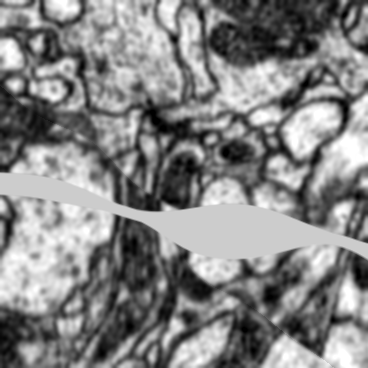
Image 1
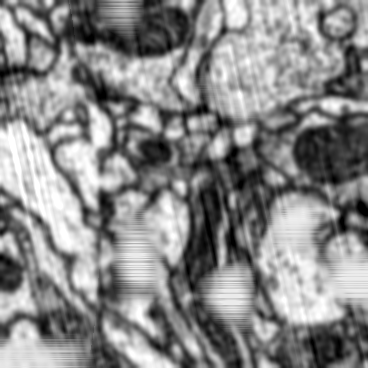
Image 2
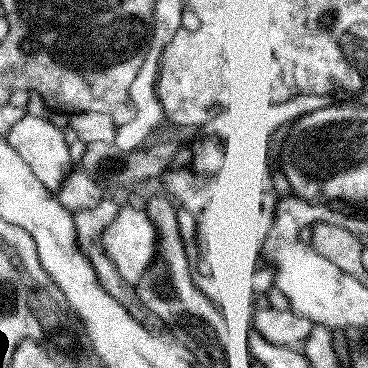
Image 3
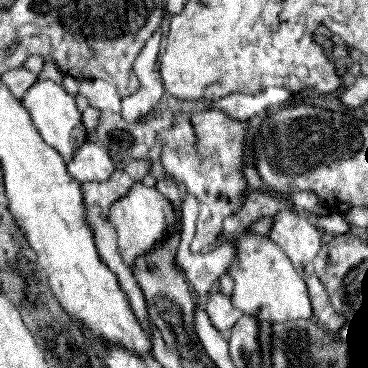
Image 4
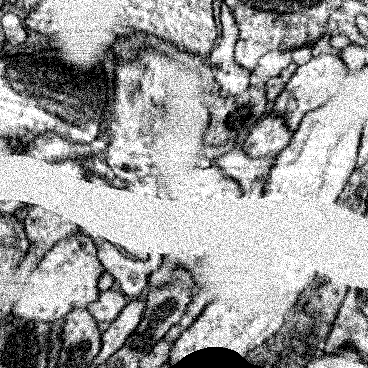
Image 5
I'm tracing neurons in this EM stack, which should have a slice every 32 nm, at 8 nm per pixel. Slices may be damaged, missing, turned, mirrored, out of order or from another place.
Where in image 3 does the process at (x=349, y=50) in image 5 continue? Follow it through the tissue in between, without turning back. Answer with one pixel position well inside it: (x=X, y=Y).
(x=4, y=118)

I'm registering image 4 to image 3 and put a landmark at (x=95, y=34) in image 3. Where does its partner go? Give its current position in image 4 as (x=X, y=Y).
(x=103, y=4)

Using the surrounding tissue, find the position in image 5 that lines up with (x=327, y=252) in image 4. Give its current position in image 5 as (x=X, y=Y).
(x=14, y=232)

